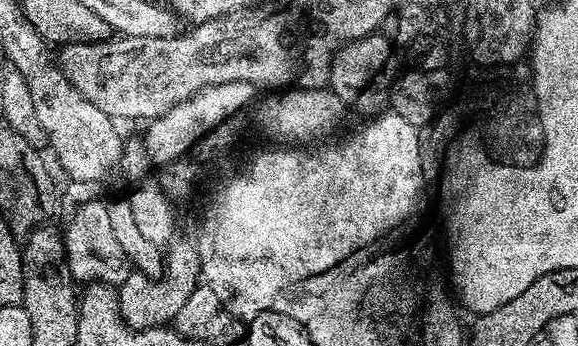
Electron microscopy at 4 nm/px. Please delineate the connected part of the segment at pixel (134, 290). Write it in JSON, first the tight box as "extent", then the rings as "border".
{"extent":[117,239,200,329],"border":[[[181,239],[175,240],[164,253],[164,272],[161,277],[145,277],[144,274],[131,271],[128,279],[117,286],[118,310],[129,329],[156,329],[166,327],[173,322],[176,311],[184,307],[188,295],[200,284],[200,270],[198,268],[198,251]]]}

